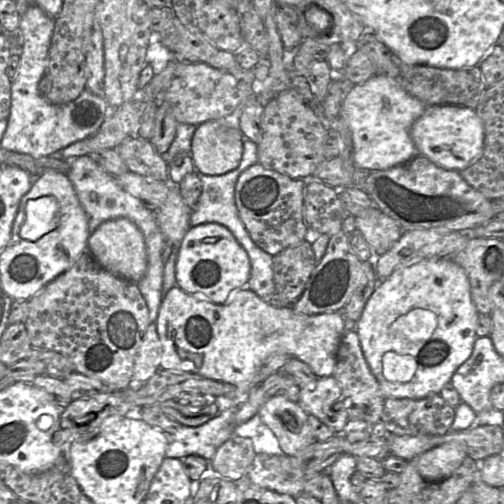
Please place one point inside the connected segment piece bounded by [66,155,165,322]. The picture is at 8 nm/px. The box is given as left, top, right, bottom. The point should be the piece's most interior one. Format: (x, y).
(101, 196)

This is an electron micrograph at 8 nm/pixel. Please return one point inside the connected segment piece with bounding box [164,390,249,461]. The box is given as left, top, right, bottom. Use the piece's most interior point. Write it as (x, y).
(203, 440)

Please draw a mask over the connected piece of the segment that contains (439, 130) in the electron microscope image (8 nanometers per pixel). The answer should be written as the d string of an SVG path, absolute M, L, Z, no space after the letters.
M427 106L425 112L413 123L410 134L418 155L423 155L449 170L461 171L467 168L478 160L484 151L483 121L474 109L466 106Z

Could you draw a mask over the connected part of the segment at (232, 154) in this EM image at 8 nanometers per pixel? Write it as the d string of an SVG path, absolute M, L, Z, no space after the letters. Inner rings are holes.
M227 120L200 124L192 138L190 155L197 172L223 175L236 169L243 155L244 136Z

